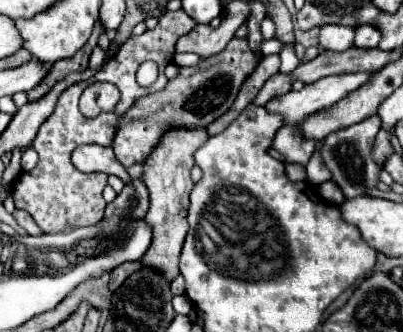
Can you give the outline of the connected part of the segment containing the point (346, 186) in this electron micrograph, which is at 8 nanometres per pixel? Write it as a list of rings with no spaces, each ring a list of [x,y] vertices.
[[[373,115],[361,123],[335,131],[323,139],[323,145],[319,149],[321,159],[323,159],[325,167],[331,171],[331,181],[343,191],[345,199],[367,195],[367,189],[375,189],[375,185],[379,181],[379,173],[383,171],[383,167],[375,159],[371,159],[373,141],[375,141],[379,129],[381,129],[381,119],[379,119],[379,115]]]

